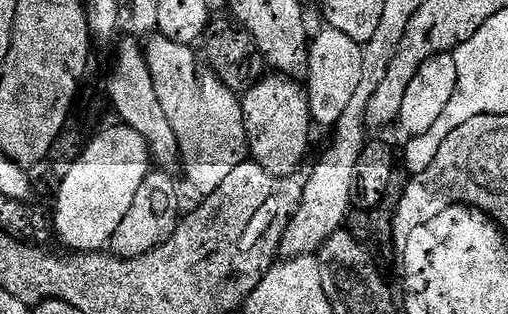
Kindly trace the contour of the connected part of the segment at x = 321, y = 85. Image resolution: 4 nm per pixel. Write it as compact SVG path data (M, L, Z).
M327 29L318 37L311 39L308 44L310 63L304 73L304 91L310 99L310 118L315 125L318 124L326 130L333 129L340 122L340 114L348 110L348 102L356 94L356 86L360 86L362 73L363 45L344 38L334 29Z

